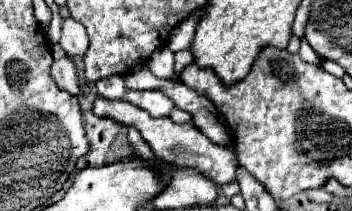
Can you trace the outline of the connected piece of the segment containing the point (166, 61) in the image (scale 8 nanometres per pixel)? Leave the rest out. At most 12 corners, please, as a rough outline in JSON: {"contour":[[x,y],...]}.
{"contour":[[155,50],[147,66],[157,78],[173,78],[173,52]]}

